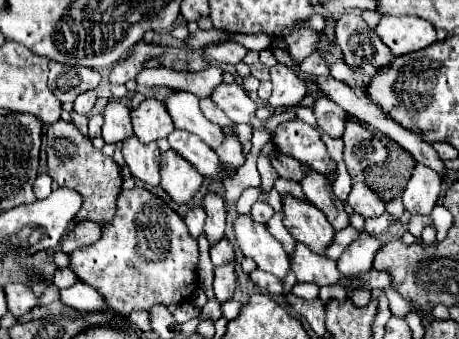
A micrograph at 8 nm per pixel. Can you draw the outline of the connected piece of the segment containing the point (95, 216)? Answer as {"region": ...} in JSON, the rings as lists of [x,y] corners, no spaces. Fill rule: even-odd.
{"region":[[[58,120],[50,124],[46,130],[46,162],[48,176],[58,184],[76,190],[82,196],[82,208],[74,216],[74,222],[92,220],[98,224],[112,222],[116,212],[116,198],[122,190],[122,176],[118,164],[96,150],[88,136],[80,134],[80,130],[72,122]]]}

